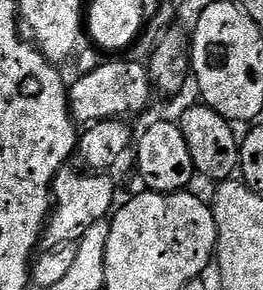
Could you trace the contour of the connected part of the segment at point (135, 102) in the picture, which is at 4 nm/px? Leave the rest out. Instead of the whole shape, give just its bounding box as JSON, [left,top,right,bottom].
[68,62,155,124]

